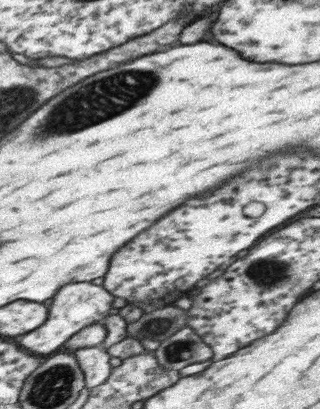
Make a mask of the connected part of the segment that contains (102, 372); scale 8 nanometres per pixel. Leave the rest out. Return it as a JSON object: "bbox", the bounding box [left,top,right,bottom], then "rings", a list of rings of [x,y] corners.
{"bbox":[75,347,113,391],"rings":[[[103,347],[83,348],[77,350],[75,354],[81,369],[84,371],[87,389],[91,391],[109,379],[113,369],[112,355]]]}

